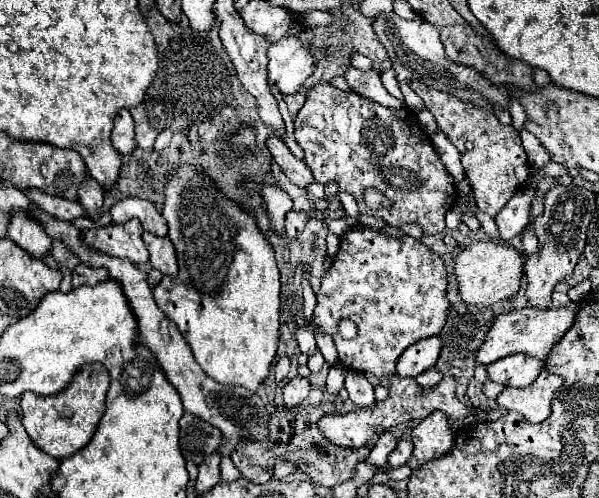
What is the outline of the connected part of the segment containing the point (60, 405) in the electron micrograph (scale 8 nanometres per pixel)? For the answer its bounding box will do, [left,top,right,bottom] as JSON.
[22,363,110,459]

